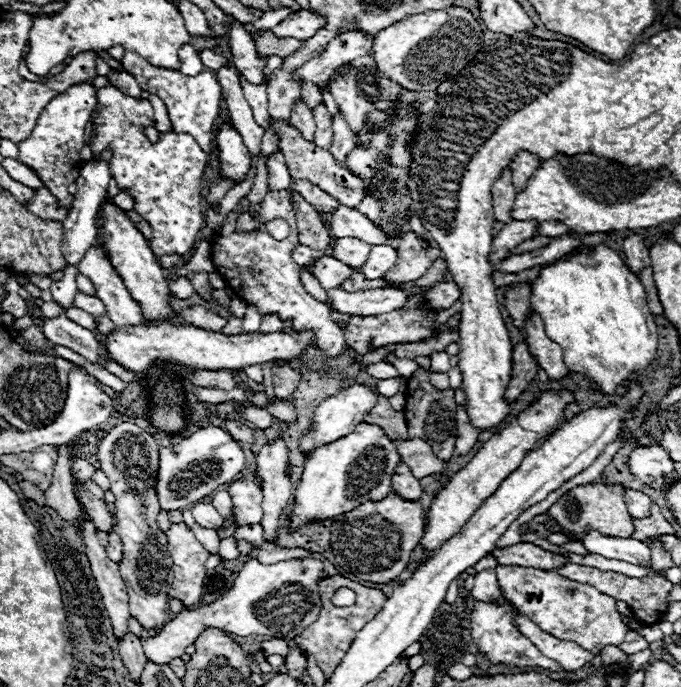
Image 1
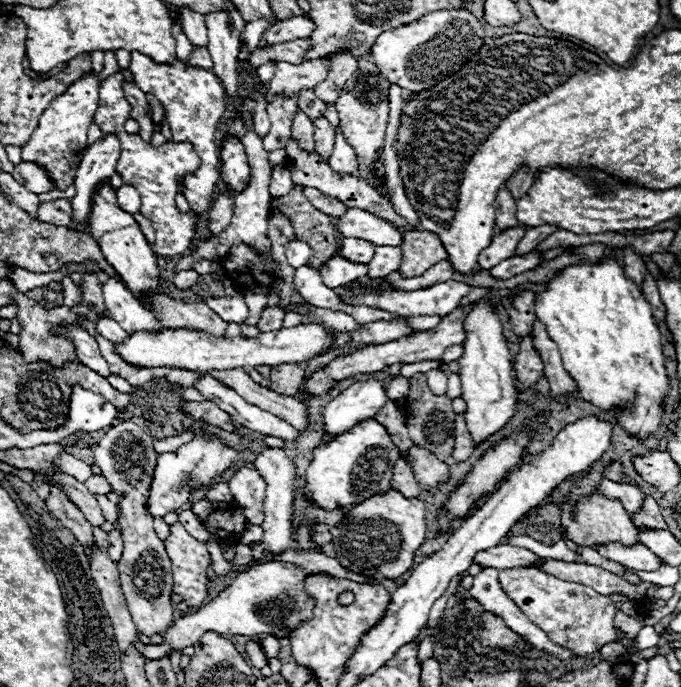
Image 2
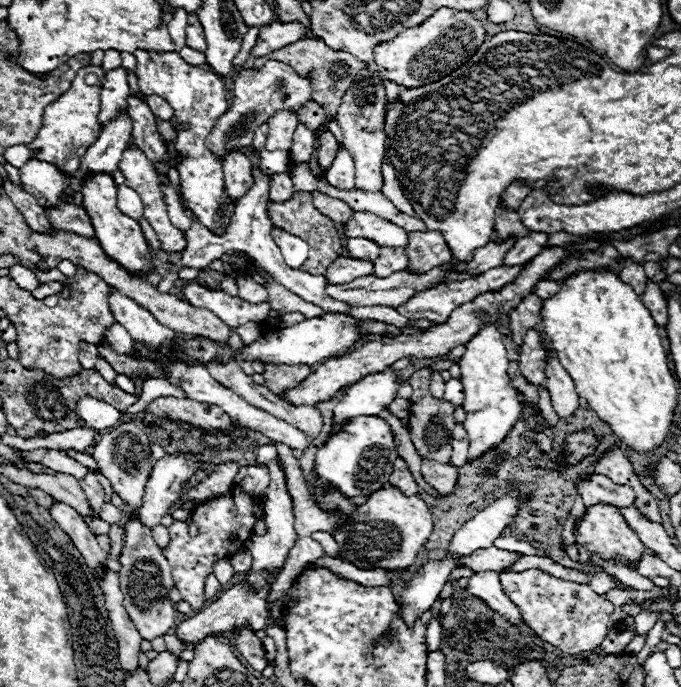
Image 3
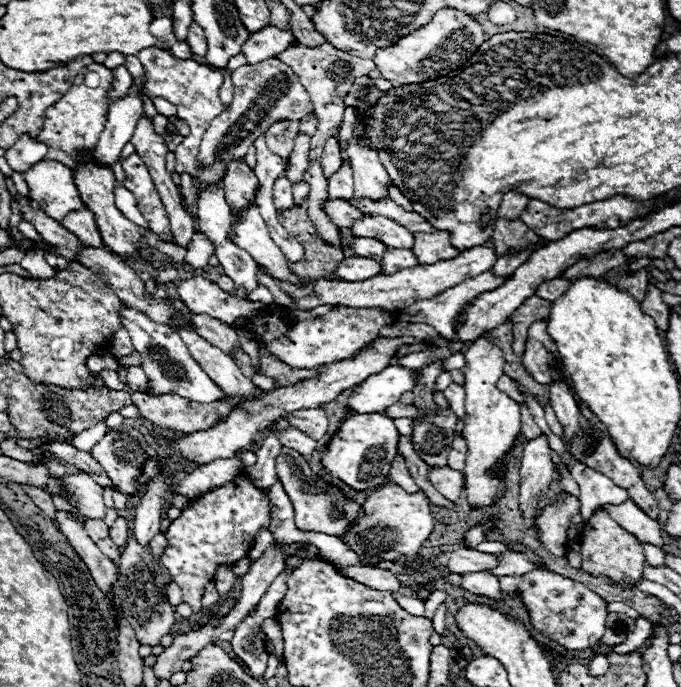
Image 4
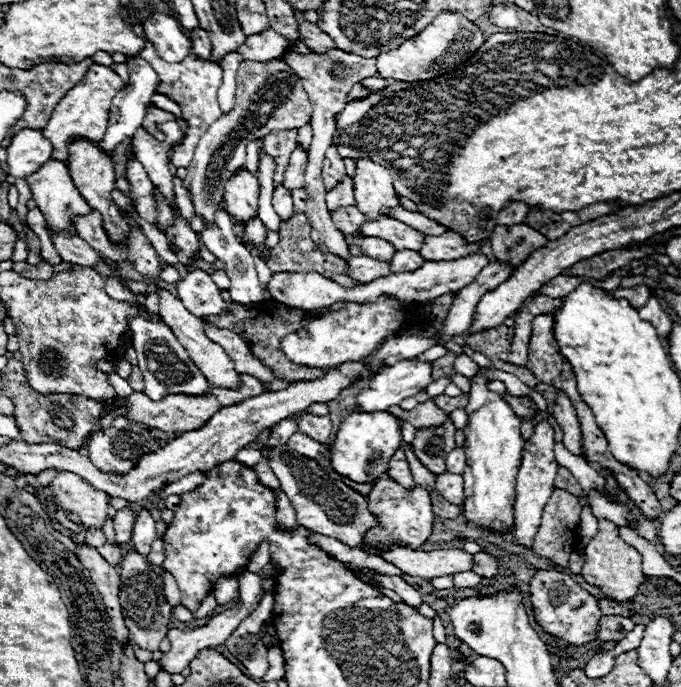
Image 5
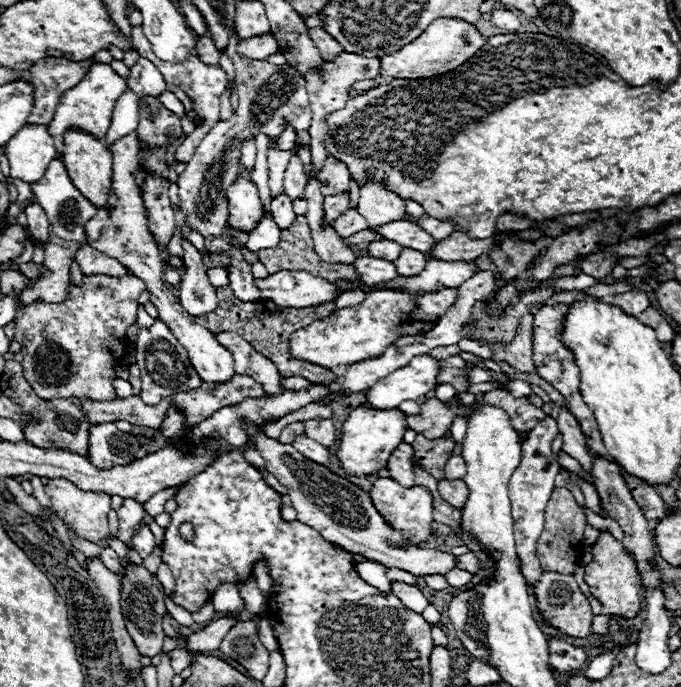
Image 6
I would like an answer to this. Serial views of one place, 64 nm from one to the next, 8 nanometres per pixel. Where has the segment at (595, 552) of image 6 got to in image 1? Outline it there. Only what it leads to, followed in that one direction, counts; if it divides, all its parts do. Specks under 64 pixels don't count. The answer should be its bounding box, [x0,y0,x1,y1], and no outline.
[546,482,634,538]

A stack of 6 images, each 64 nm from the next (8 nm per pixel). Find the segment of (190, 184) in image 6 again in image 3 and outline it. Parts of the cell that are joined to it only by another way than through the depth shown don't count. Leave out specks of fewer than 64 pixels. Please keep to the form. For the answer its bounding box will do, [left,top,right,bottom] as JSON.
[208,60,310,160]

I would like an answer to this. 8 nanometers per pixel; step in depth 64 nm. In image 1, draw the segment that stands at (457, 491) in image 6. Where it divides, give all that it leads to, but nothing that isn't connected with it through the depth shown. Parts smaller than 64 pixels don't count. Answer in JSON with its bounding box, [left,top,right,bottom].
[392,438,444,478]

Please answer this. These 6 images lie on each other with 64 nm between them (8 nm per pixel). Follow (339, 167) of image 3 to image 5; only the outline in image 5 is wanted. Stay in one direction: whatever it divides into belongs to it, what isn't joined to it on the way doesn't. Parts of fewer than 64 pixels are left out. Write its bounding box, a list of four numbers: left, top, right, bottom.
[326,176,354,210]

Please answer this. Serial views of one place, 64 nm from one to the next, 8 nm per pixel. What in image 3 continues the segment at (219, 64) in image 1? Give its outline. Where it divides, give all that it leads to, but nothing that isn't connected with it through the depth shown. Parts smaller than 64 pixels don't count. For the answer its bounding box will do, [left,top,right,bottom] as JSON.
[180,48,206,66]

